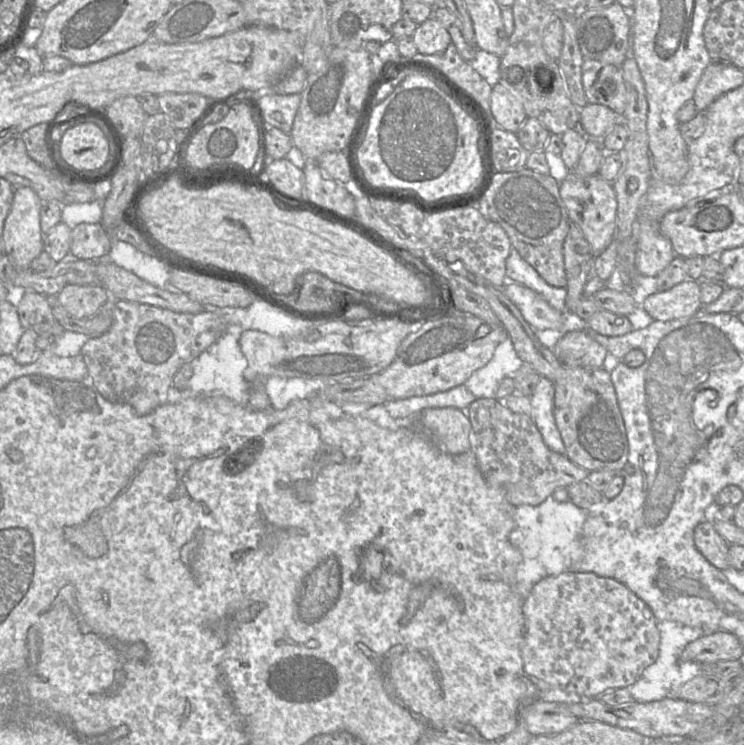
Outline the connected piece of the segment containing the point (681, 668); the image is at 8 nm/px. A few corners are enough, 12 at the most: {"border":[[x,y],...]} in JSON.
{"border":[[657,622],[659,655],[628,688],[637,703],[659,701],[702,673],[681,661],[704,630]]}

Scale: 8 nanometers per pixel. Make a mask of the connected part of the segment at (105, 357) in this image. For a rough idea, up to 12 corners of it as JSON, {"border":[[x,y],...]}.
{"border":[[117,300],[81,349],[107,400],[143,416],[226,331],[197,314]]}

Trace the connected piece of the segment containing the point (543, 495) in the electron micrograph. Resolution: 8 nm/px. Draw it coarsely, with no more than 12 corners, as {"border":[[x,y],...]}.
{"border":[[503,401],[467,412],[479,469],[514,507],[588,471]]}

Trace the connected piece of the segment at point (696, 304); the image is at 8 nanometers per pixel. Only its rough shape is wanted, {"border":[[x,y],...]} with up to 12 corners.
{"border":[[687,279],[645,298],[656,321],[695,316],[698,281]]}

